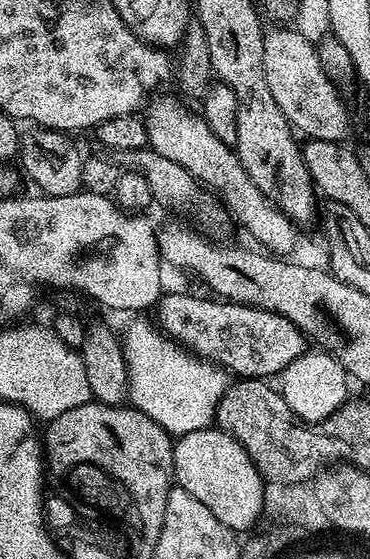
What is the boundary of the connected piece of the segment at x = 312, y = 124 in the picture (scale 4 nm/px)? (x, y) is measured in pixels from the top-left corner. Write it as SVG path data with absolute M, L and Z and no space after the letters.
M266 28L263 34L262 61L265 63L269 91L296 132L315 141L342 142L347 139L349 115L338 95L338 88L321 67L314 42L303 37L296 29L281 31Z

